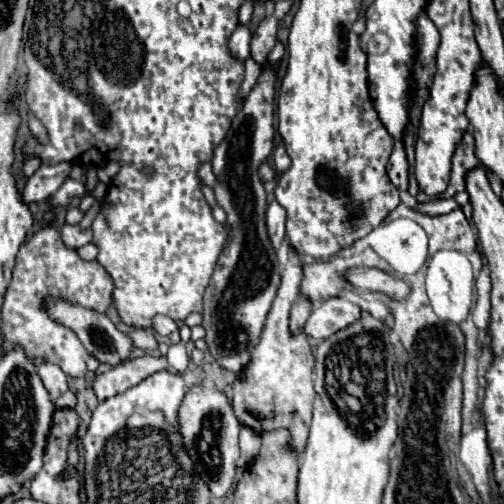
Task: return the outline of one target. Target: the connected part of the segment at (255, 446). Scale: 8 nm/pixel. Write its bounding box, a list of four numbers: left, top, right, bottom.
[237,427,261,467]

